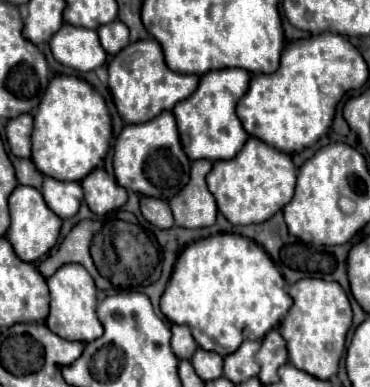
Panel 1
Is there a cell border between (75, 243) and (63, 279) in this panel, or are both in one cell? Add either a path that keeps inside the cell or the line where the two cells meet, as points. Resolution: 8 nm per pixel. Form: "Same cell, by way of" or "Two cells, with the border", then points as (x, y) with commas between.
Two cells, with the border (47, 279), (51, 278), (56, 273), (56, 270), (59, 270), (62, 266), (69, 263), (81, 264), (94, 279), (99, 294)

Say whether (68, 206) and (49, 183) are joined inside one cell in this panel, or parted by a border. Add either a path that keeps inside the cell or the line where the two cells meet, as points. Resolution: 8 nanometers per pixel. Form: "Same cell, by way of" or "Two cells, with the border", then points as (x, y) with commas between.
Same cell, by way of (59, 206)

